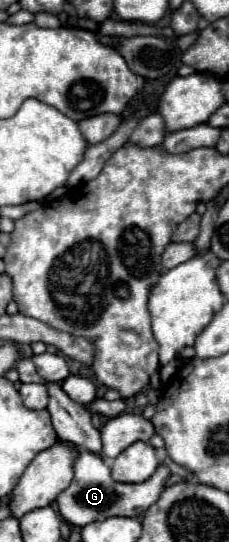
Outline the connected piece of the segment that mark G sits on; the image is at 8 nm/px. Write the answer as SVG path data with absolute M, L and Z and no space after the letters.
M78 450L72 484L58 494L56 504L64 520L74 526L86 526L94 520L104 520L110 516L140 516L158 500L168 478L170 478L170 470L162 464L156 470L156 474L142 484L120 484L110 478L110 468L98 454L88 450Z

